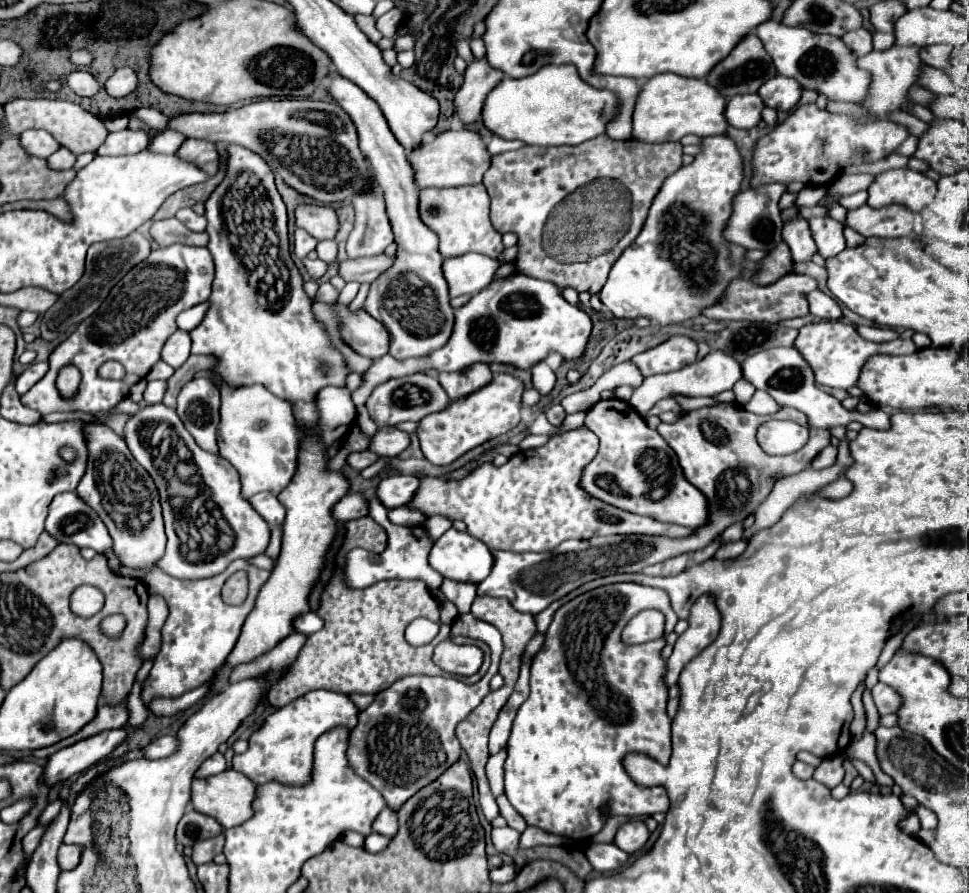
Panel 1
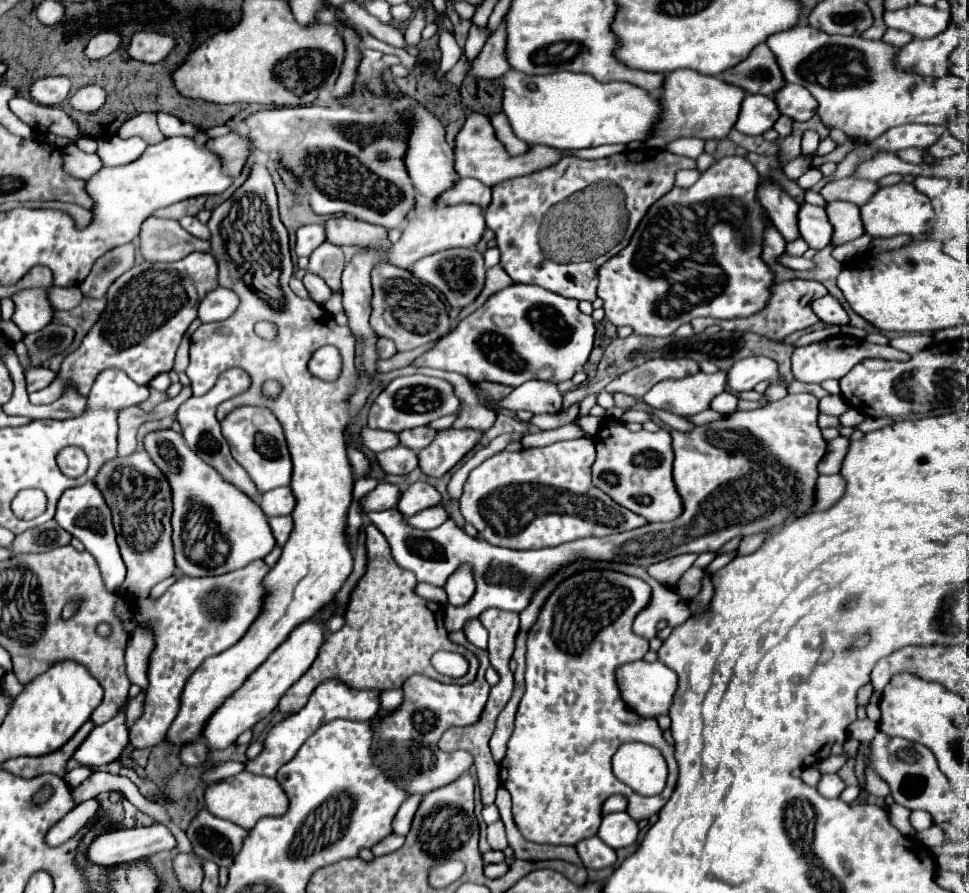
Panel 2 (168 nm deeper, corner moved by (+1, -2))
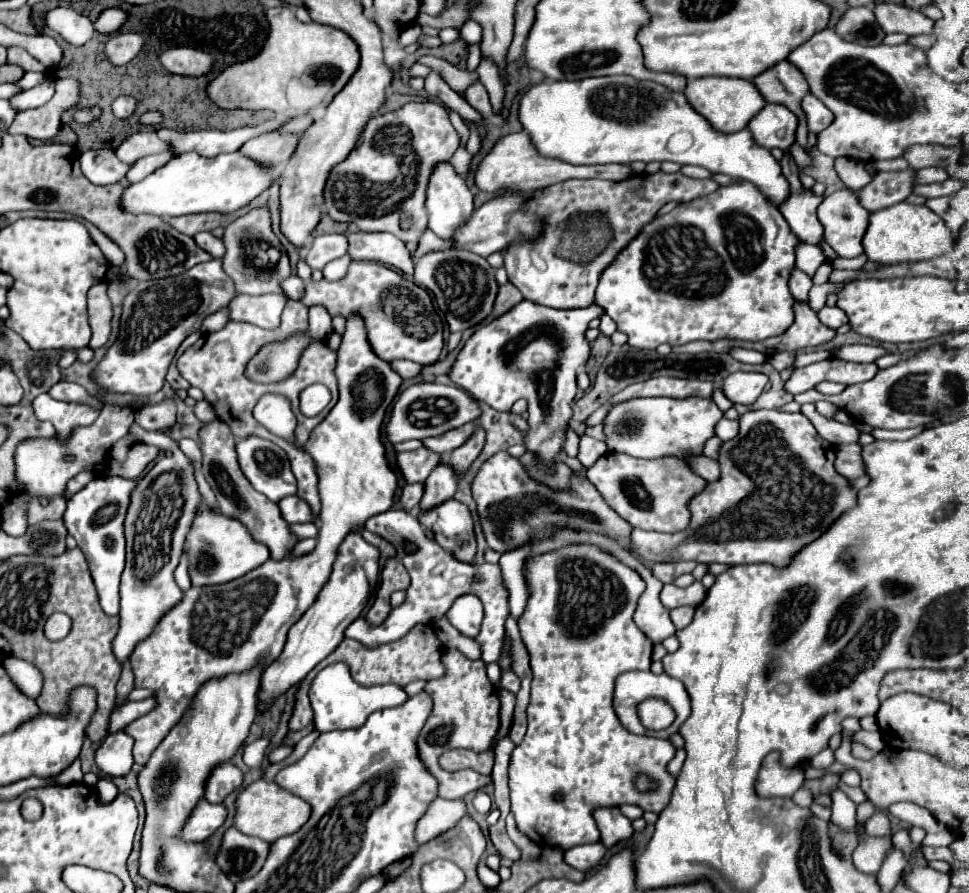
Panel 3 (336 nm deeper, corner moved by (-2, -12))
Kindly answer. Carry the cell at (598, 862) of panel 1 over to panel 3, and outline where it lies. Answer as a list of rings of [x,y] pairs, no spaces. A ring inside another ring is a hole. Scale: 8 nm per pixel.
[[[594,842],[594,844],[582,844],[582,846],[574,846],[568,848],[564,852],[564,862],[570,864],[576,870],[588,872],[592,870],[602,858],[604,858],[606,848],[602,846],[602,842]]]

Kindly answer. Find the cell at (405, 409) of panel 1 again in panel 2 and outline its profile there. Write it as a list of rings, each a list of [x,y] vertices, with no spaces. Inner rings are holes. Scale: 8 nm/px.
[[[421,374],[401,376],[401,378],[395,378],[373,400],[373,404],[369,408],[369,414],[367,414],[367,426],[373,429],[399,433],[401,430],[425,426],[435,418],[455,414],[457,406],[459,406],[459,402],[457,402],[457,396],[453,394],[453,386],[449,386],[449,382],[439,380],[439,378],[421,376]]]

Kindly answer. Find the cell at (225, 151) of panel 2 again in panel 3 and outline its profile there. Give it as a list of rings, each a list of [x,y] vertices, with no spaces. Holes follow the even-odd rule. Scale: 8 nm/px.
[[[266,132],[258,138],[248,140],[248,144],[244,144],[244,148],[240,148],[240,152],[244,152],[246,156],[260,160],[262,164],[284,164],[290,160],[290,156],[294,154],[296,146],[298,146],[300,136],[298,134],[286,134],[286,132]]]

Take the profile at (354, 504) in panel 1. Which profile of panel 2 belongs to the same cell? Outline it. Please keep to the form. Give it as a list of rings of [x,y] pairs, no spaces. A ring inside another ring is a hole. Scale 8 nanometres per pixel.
[[[379,484],[373,492],[365,494],[359,504],[361,504],[363,514],[375,512],[375,510],[389,510],[389,508],[397,506],[399,494],[401,494],[401,490],[397,486],[393,486],[393,484]]]

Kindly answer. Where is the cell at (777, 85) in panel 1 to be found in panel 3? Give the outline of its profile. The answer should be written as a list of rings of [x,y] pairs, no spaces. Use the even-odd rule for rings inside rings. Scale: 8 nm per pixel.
[[[806,94],[806,96],[804,96],[804,100],[802,100],[802,110],[806,112],[810,132],[814,132],[814,134],[818,134],[818,132],[822,132],[824,128],[828,128],[830,122],[834,120],[832,112],[830,112],[814,94]]]

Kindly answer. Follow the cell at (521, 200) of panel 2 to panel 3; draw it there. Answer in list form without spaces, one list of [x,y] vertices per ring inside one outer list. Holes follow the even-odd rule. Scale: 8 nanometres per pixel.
[[[656,172],[652,176],[634,174],[624,182],[564,180],[560,184],[548,186],[544,188],[544,196],[540,196],[540,212],[544,212],[544,218],[548,220],[548,232],[544,232],[544,240],[540,240],[540,244],[520,244],[520,248],[508,248],[508,252],[504,252],[504,268],[508,272],[508,280],[522,292],[524,300],[530,300],[534,304],[562,310],[586,308],[594,302],[594,290],[598,286],[602,270],[606,270],[618,256],[618,252],[628,246],[632,238],[636,238],[642,226],[654,220],[656,212],[666,202],[690,202],[694,198],[712,194],[716,188],[720,188],[720,184],[714,180],[692,180],[684,178],[680,172]],[[572,212],[604,212],[604,224],[552,224],[552,220],[568,220]]]

